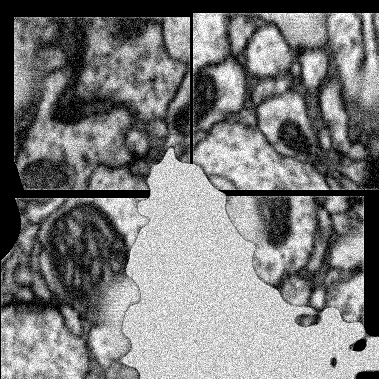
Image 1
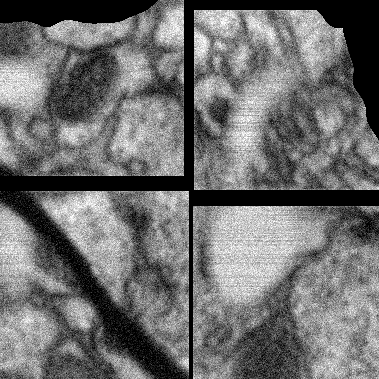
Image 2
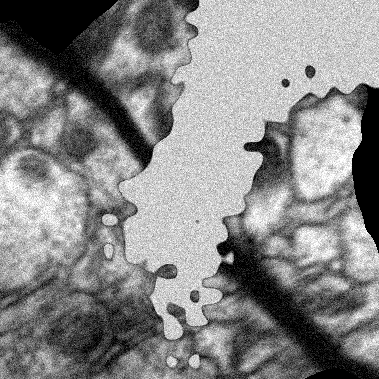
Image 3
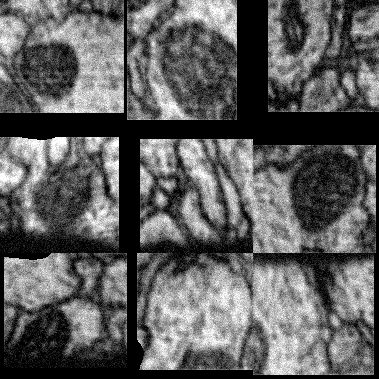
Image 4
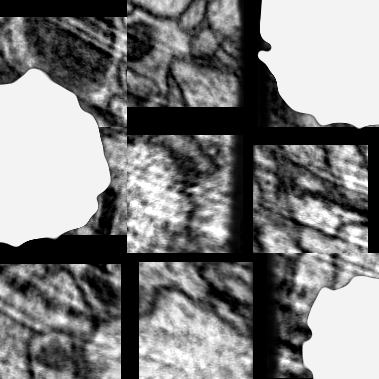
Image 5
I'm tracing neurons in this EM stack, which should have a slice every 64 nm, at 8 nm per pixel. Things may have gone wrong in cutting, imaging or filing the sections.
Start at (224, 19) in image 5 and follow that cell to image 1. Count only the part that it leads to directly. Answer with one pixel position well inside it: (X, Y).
(265, 54)

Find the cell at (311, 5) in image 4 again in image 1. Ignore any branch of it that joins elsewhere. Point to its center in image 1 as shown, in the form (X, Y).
(268, 210)

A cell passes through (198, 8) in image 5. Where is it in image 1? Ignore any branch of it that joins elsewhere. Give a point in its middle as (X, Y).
(241, 29)

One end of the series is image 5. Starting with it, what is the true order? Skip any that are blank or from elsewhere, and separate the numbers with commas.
5, 3, 2, 4, 1

